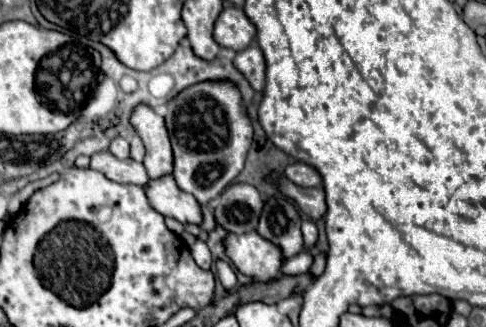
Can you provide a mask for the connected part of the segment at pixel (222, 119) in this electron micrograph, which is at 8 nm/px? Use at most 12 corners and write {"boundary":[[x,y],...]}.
{"boundary":[[231,81],[167,103],[173,177],[199,205],[241,173],[253,139]]}

